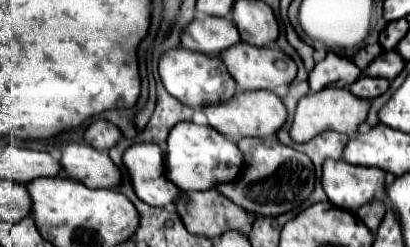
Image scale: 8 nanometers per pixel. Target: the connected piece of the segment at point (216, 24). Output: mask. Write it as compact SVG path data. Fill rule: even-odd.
M196 16L180 34L180 46L218 56L224 48L240 42L240 34L230 18Z

